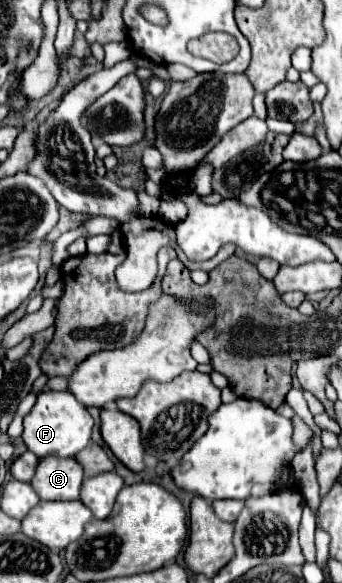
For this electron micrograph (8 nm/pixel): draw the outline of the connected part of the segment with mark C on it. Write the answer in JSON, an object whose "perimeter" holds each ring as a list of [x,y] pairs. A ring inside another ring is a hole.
{"perimeter":[[[48,455],[38,459],[36,475],[32,477],[30,485],[44,501],[70,501],[78,499],[82,481],[84,471],[74,457],[62,459],[56,455]]]}

